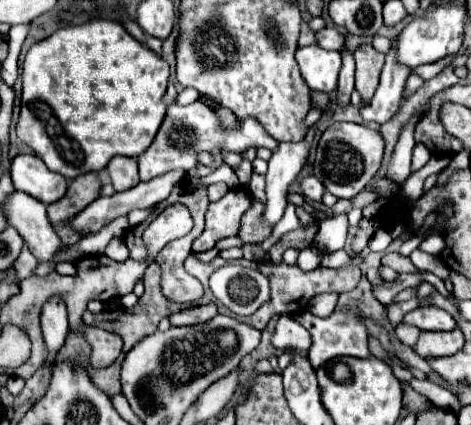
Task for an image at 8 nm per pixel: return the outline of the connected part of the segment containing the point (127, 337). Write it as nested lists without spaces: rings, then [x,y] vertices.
[[[151,262],[143,274],[143,284],[145,284],[145,292],[143,296],[137,300],[137,304],[129,310],[125,308],[119,308],[119,310],[111,310],[111,312],[99,312],[99,314],[91,314],[91,312],[85,312],[83,314],[83,324],[85,326],[95,326],[95,328],[103,328],[103,330],[109,330],[109,332],[115,332],[123,338],[123,352],[121,356],[125,356],[133,346],[135,342],[139,342],[139,338],[147,336],[147,334],[153,334],[161,322],[161,318],[169,318],[171,314],[175,312],[181,312],[185,310],[183,306],[175,306],[173,302],[167,302],[163,298],[163,294],[159,294],[159,278],[161,278],[161,270],[155,262]]]

